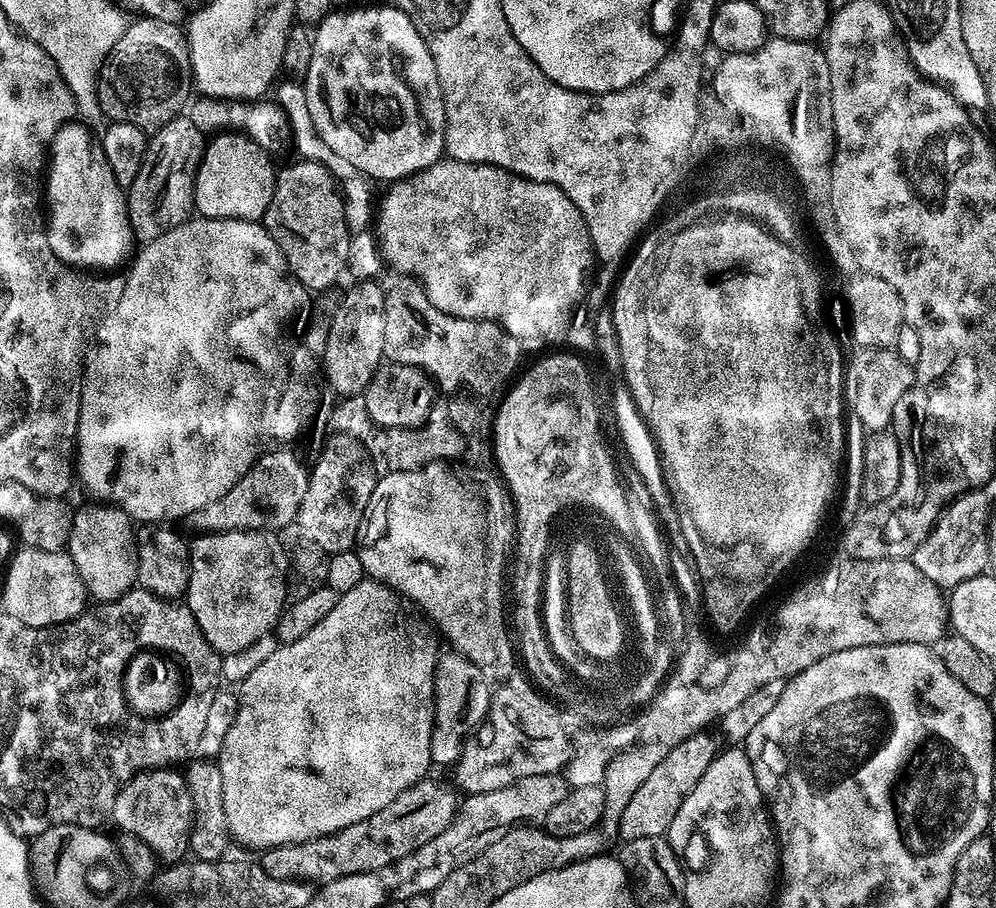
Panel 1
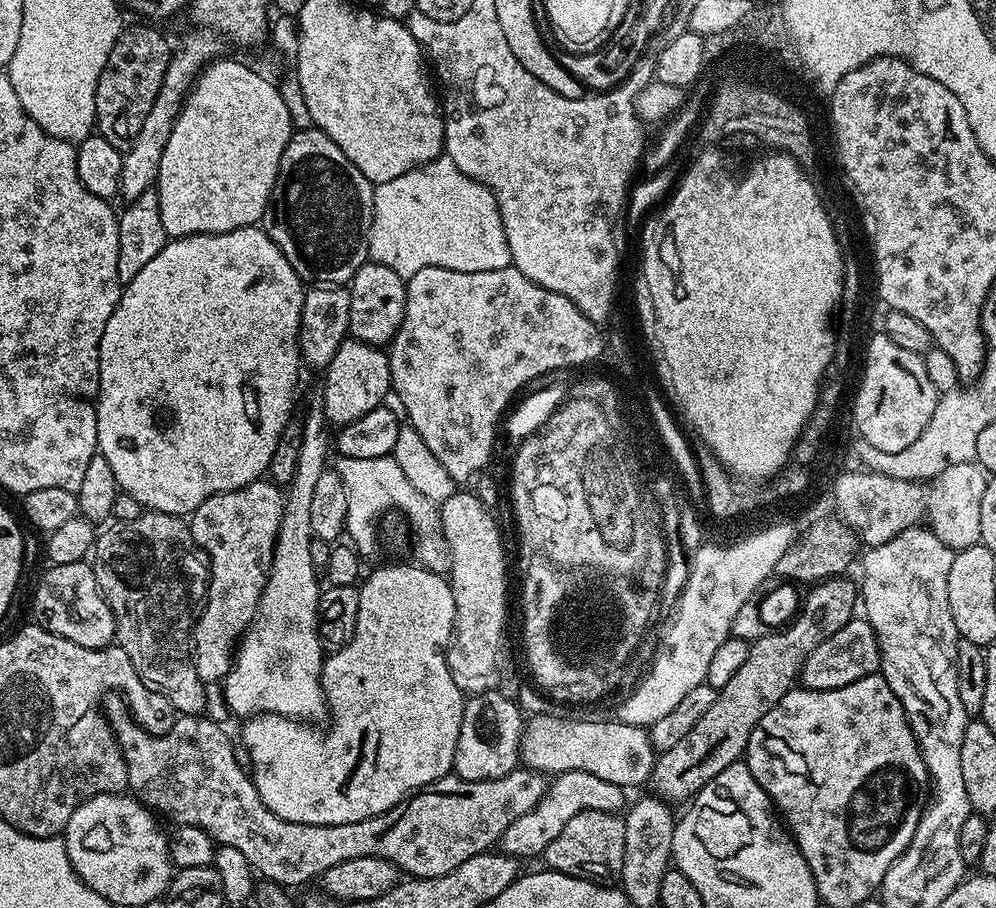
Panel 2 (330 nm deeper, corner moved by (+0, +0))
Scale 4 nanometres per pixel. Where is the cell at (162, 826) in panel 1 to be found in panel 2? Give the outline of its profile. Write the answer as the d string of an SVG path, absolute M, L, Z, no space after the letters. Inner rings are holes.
M115 690L105 691L102 701L102 711L108 724L112 727L112 733L116 735L116 745L120 747L124 753L124 761L126 762L126 774L128 775L128 788L131 795L135 796L145 808L153 813L159 814L161 817L169 816L176 826L192 826L200 827L209 835L212 841L217 845L225 844L226 846L234 846L234 850L238 850L246 857L246 862L250 862L252 871L259 874L265 881L283 886L285 889L293 890L299 884L304 884L307 880L323 877L326 870L330 870L330 866L338 866L342 862L350 862L350 858L386 858L399 868L401 873L407 874L412 878L425 880L426 878L434 878L435 876L445 876L450 874L450 870L454 870L458 866L462 866L462 862L466 862L466 858L478 855L479 852L489 851L493 846L499 845L500 835L506 830L506 826L510 826L510 822L514 822L518 818L522 818L522 814L526 814L526 810L532 807L548 793L549 777L543 772L533 772L532 769L523 766L517 766L509 776L503 776L497 780L463 780L462 777L455 774L449 774L438 778L438 782L430 782L426 787L418 789L412 795L407 796L402 802L398 802L390 810L386 810L382 814L378 814L374 818L366 818L362 822L346 822L345 824L299 824L298 822L286 822L282 818L278 818L273 812L268 809L266 802L262 802L262 798L256 789L256 783L252 780L251 775L242 767L238 766L238 761L234 758L234 752L237 745L232 743L230 737L223 732L221 725L217 721L209 718L207 715L186 716L183 714L177 715L174 726L168 732L162 733L161 736L151 736L135 718L132 717L128 710L128 701Z

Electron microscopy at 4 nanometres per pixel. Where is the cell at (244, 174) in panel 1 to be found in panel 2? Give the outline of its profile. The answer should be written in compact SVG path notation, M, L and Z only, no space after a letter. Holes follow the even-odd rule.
M216 58L205 64L200 75L195 77L192 91L184 97L184 107L181 108L178 118L174 122L174 128L170 130L170 140L166 142L166 150L162 150L162 162L158 166L154 191L158 194L162 226L170 238L222 234L223 232L233 232L239 228L259 225L263 221L265 210L268 209L268 202L272 199L274 182L278 178L278 166L282 162L282 150L286 150L294 131L286 102L283 101L280 89L273 81L262 78L256 72L255 67L248 65L247 68L240 60L220 59Z

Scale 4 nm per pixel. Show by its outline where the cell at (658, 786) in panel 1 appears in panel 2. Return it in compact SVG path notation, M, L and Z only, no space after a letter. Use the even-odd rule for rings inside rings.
M841 574L819 581L809 591L813 592L803 597L799 611L789 623L779 630L768 630L764 636L751 641L742 670L718 689L714 706L698 718L698 726L675 746L670 746L670 750L657 755L650 781L651 791L656 796L665 802L691 801L714 774L722 774L726 766L737 763L747 753L754 726L782 702L786 693L797 687L806 658L810 658L814 649L826 642L830 634L838 634L846 622L854 619L855 612L852 611L858 608L858 584L855 579L848 578Z

